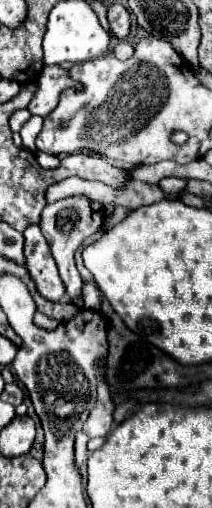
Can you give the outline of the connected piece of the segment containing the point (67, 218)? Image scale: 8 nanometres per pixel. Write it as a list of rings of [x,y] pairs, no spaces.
[[[86,195],[66,197],[62,201],[46,205],[44,211],[42,211],[40,229],[42,229],[46,241],[52,247],[52,255],[56,259],[60,277],[62,277],[62,281],[66,285],[66,295],[72,297],[72,299],[76,295],[80,295],[80,289],[82,289],[82,279],[80,279],[80,273],[78,273],[78,269],[74,265],[74,253],[84,243],[86,237],[94,235],[100,229],[102,221],[104,221],[104,215],[100,211],[100,203],[98,201],[90,201],[90,197],[86,197]]]

